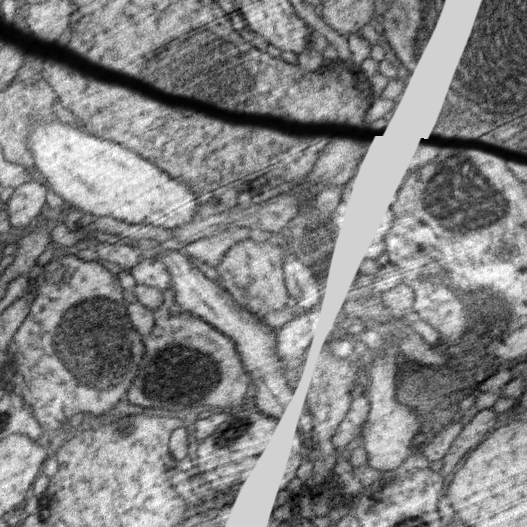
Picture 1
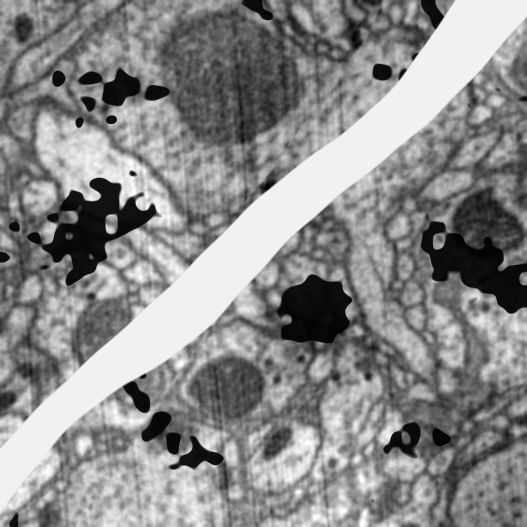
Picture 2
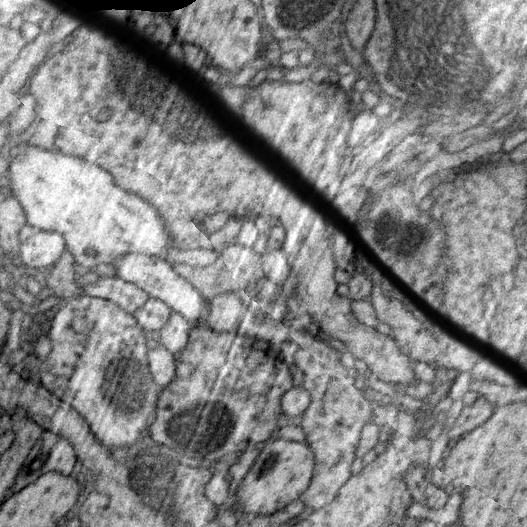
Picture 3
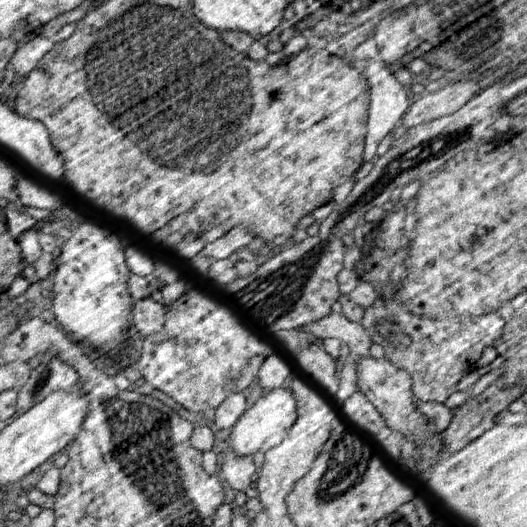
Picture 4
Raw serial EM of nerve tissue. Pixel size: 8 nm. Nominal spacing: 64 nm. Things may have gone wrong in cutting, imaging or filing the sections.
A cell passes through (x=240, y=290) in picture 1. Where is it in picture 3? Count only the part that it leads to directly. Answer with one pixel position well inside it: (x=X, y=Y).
(x=240, y=268)

